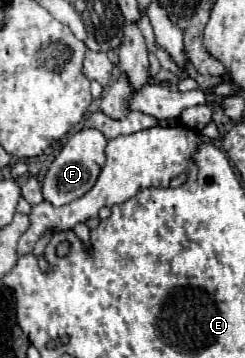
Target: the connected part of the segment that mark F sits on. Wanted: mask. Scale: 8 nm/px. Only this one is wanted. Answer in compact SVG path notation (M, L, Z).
M81 129L77 131L61 149L61 153L51 163L45 179L43 179L43 197L53 205L65 205L79 197L83 197L97 181L97 175L105 163L105 145L107 139L97 129Z

